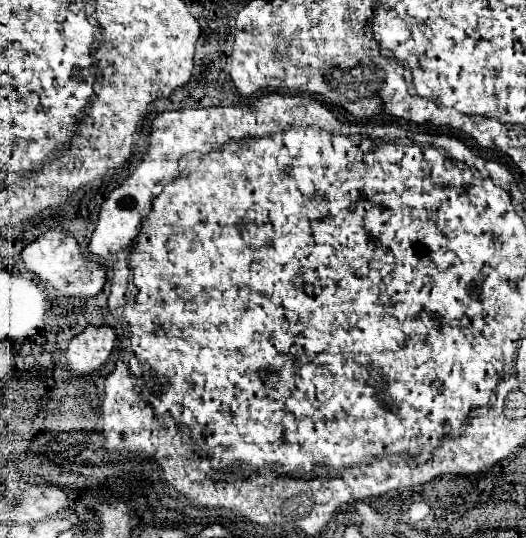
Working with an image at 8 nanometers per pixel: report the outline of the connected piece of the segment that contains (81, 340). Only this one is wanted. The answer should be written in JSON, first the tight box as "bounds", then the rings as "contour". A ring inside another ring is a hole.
{"bounds":[67,326,117,374],"contour":[[[87,326],[87,332],[75,336],[67,346],[67,364],[75,374],[99,370],[116,346],[117,332],[109,326]]]}

